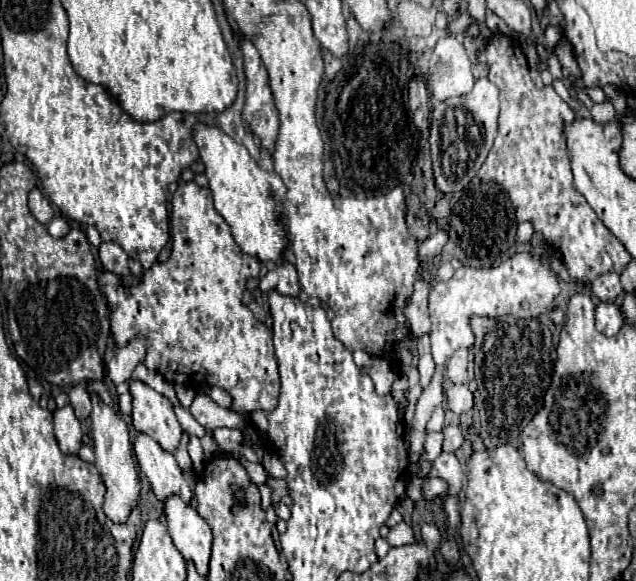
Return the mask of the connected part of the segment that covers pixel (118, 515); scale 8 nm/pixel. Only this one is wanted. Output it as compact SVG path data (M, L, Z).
M91 394L93 400L93 412L90 414L91 436L95 453L95 466L101 472L101 478L107 486L105 492L105 514L113 522L125 522L133 510L133 504L139 500L139 474L137 474L137 462L133 456L133 444L131 444L129 428L122 416L115 412L115 408L103 404L97 394Z

